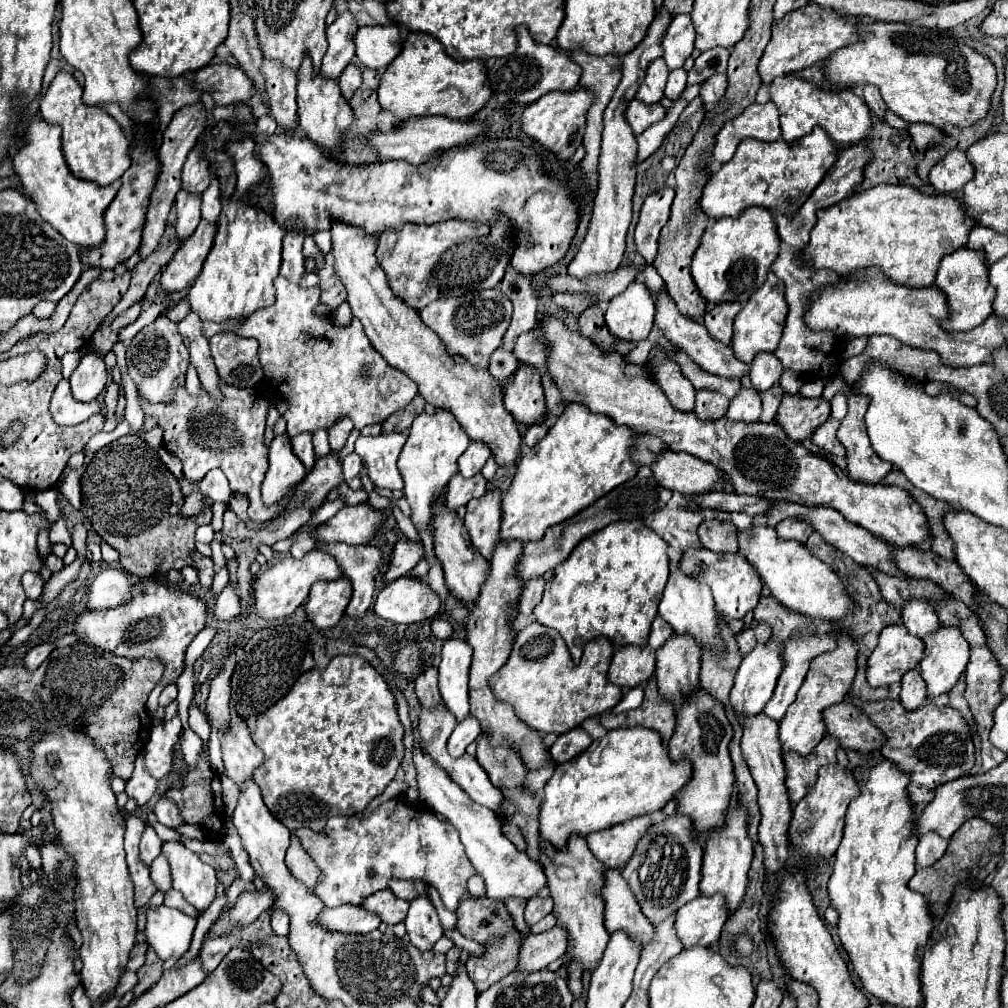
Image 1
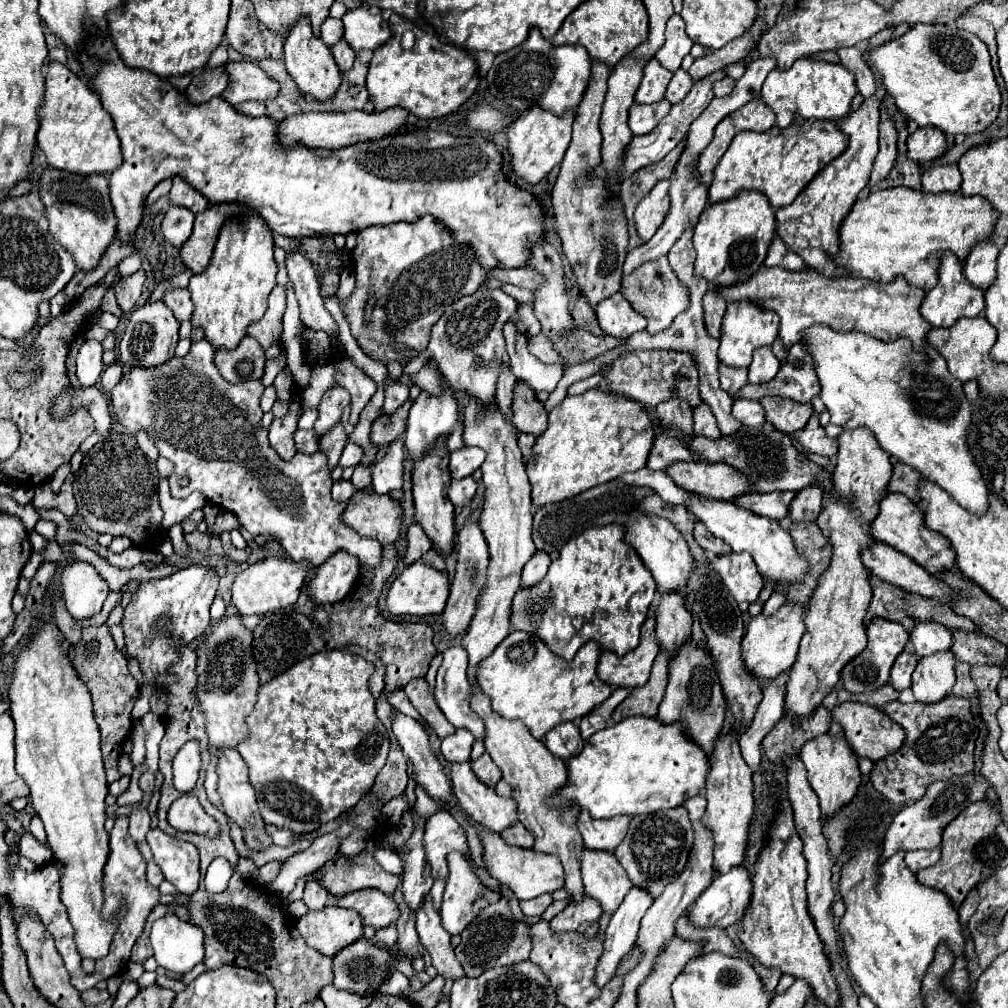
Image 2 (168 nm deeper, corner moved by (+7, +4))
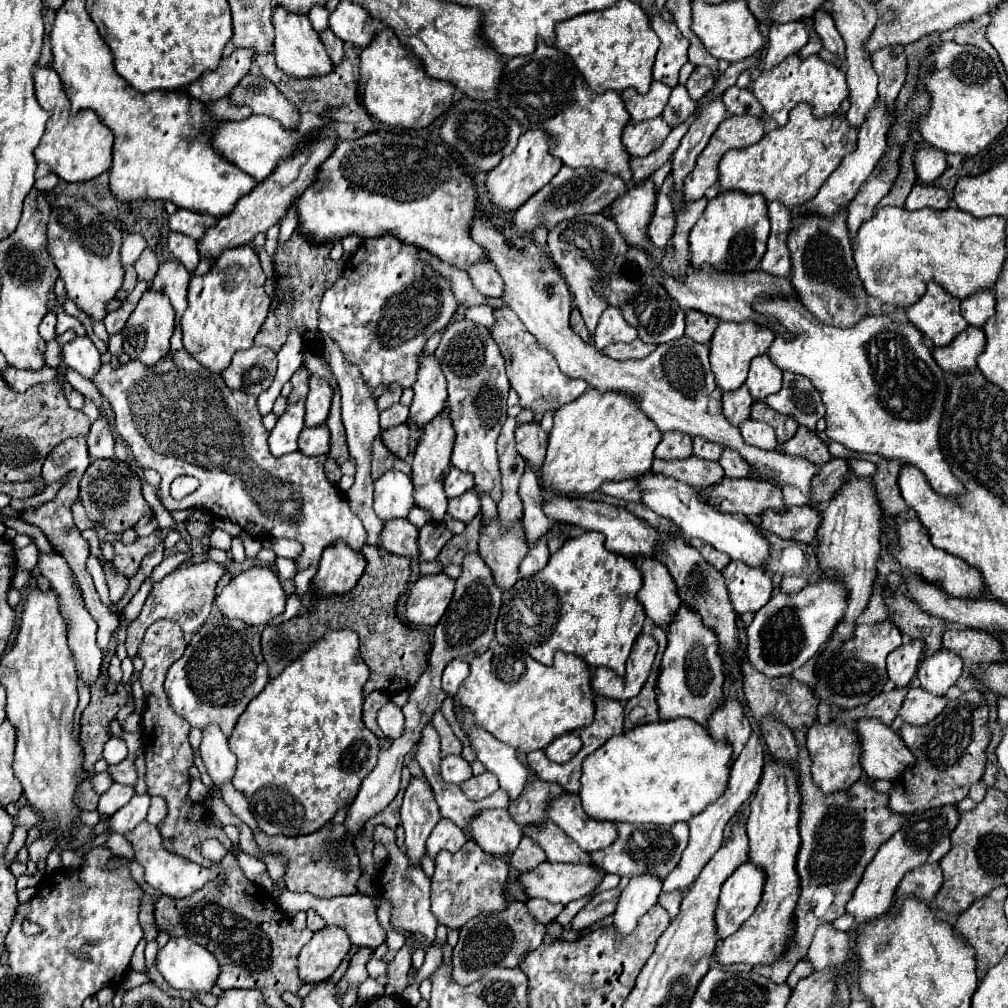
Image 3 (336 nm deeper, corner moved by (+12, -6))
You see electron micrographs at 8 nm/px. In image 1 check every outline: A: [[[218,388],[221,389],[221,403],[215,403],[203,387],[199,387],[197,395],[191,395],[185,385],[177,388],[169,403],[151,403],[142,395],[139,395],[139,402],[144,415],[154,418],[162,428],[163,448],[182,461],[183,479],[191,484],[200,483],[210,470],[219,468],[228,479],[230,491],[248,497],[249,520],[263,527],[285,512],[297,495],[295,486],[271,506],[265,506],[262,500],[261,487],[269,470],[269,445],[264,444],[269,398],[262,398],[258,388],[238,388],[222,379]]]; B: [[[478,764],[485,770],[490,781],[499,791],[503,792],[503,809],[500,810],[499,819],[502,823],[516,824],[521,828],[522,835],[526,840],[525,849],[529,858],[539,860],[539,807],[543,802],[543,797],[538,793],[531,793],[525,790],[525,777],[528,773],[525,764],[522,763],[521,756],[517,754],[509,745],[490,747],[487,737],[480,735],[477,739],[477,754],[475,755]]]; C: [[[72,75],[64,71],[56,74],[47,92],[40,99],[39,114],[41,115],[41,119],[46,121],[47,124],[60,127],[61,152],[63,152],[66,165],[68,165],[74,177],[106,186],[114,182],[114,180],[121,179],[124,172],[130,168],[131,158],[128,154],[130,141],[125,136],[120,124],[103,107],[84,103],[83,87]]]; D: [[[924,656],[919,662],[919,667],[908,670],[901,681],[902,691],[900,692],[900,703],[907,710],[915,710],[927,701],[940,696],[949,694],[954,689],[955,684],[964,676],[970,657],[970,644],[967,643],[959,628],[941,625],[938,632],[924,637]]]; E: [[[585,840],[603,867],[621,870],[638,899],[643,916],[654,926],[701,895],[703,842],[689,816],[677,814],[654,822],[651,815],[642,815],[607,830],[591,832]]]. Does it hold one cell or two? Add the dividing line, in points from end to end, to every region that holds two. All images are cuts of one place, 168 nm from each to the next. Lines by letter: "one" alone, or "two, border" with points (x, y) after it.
A: one
B: one
C: one
D: two, border (918, 668), (925, 683), (926, 697), (928, 699)
E: two, border (653, 821), (645, 834), (635, 844), (635, 848), (622, 870)

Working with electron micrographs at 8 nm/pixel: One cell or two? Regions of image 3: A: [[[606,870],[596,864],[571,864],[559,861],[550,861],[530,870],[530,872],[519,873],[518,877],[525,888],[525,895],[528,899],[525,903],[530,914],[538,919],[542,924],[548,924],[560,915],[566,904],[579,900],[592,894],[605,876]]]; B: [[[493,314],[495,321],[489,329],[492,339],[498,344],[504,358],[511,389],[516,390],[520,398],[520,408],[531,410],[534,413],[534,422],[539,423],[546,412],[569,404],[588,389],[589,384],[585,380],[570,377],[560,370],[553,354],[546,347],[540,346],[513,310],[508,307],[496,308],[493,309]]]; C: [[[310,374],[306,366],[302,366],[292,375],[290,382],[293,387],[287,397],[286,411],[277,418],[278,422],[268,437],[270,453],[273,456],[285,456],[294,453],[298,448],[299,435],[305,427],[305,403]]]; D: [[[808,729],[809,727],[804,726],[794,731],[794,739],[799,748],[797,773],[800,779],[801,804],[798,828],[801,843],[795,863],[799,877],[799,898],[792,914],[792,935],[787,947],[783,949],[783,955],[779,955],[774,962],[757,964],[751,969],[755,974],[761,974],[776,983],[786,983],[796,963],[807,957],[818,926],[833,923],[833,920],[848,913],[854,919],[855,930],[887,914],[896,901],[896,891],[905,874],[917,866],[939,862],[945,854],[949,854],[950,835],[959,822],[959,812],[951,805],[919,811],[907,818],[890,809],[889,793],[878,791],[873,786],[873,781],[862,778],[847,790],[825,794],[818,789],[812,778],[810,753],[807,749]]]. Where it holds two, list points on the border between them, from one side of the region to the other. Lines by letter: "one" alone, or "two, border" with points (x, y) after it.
A: two, border (528, 898), (540, 897), (564, 905)
B: one
C: one
D: two, border (906, 817), (900, 828), (878, 848), (867, 864), (845, 904), (846, 912)

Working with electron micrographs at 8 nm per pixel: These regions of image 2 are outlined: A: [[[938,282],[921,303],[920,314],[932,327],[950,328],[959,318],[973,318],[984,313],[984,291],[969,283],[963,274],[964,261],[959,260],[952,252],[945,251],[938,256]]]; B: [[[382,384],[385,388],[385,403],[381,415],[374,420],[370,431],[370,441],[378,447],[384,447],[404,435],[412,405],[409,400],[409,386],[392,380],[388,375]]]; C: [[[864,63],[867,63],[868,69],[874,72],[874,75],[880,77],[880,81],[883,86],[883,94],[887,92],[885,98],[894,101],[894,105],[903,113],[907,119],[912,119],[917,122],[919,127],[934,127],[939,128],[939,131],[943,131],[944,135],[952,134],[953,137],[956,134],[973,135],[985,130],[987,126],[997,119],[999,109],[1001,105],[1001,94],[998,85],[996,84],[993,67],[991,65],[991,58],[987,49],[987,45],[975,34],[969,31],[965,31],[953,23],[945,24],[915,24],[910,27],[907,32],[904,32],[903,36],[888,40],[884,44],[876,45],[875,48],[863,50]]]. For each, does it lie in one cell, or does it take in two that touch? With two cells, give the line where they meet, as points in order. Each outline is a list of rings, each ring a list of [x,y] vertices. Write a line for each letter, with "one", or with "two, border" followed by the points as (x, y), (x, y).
A: one
B: two, border (408, 399), (392, 412), (382, 413)
C: one

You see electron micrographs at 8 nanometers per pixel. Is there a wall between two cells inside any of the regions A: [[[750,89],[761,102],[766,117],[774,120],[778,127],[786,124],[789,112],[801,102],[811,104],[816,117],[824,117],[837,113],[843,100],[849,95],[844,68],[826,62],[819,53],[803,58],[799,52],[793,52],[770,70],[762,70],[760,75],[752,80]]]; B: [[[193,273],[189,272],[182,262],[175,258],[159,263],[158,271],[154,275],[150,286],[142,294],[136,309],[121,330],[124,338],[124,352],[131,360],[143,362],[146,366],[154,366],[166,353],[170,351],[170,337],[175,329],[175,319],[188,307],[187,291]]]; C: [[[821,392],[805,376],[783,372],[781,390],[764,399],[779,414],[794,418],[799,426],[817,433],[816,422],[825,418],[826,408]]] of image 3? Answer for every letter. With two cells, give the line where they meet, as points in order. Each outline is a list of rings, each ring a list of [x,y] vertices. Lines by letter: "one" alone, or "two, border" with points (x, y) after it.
A: one
B: two, border (150, 285), (153, 289), (160, 290), (167, 297), (176, 318)
C: one

